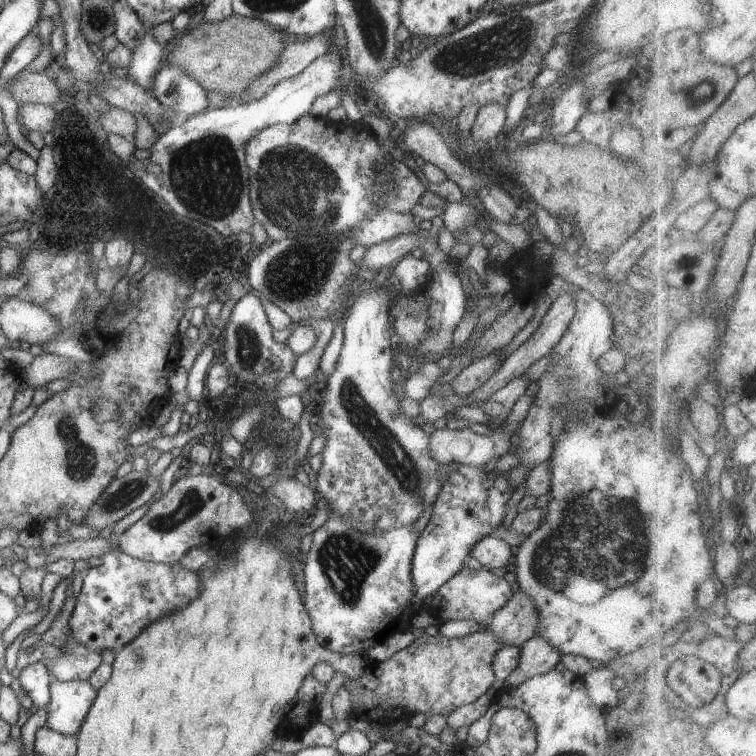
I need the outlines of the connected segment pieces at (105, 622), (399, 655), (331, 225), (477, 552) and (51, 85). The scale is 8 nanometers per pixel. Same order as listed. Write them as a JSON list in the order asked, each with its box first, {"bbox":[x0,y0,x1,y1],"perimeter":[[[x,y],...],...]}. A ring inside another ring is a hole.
[{"bbox":[69,551,200,653],"perimeter":[[[110,551],[101,557],[104,561],[99,567],[92,567],[83,574],[83,586],[78,594],[77,604],[70,616],[69,625],[72,636],[82,645],[94,649],[112,650],[114,653],[125,644],[134,640],[149,624],[169,617],[174,611],[186,608],[186,604],[200,596],[200,578],[198,571],[184,568],[180,563],[157,563],[140,560],[126,553]]]},{"bbox":[352,629,502,725],"perimeter":[[[480,629],[462,638],[446,638],[440,634],[431,637],[425,632],[418,632],[418,636],[406,648],[396,652],[388,660],[368,666],[361,677],[352,681],[352,715],[379,725],[388,725],[401,719],[408,721],[418,712],[424,713],[427,717],[447,717],[457,708],[480,698],[497,680],[493,671],[493,660],[502,647],[501,640],[490,629]]]},{"bbox":[245,115,428,247],"perimeter":[[[312,115],[301,116],[295,123],[287,125],[286,123],[278,123],[277,125],[269,126],[259,132],[258,136],[254,137],[245,146],[245,163],[249,168],[249,199],[253,208],[253,215],[256,222],[262,224],[267,230],[267,236],[273,242],[290,239],[299,236],[308,235],[350,235],[350,239],[354,239],[355,243],[363,247],[371,247],[379,242],[388,240],[390,237],[399,237],[401,234],[416,232],[417,227],[413,223],[413,218],[410,217],[410,210],[419,203],[420,197],[428,190],[427,182],[413,174],[401,160],[398,162],[388,163],[385,156],[386,150],[382,148],[376,141],[371,127],[364,122],[340,121],[338,123],[328,120],[328,118],[318,118]],[[382,165],[390,165],[392,179],[387,177],[378,177],[377,170],[381,169]]]},{"bbox":[468,534,512,573],"perimeter":[[[490,534],[470,549],[468,559],[470,557],[476,558],[483,568],[501,573],[510,564],[512,548],[499,536]]]},{"bbox":[10,69,60,107],"perimeter":[[[27,69],[14,77],[10,90],[18,104],[42,103],[52,107],[60,98],[60,90],[50,76]]]}]

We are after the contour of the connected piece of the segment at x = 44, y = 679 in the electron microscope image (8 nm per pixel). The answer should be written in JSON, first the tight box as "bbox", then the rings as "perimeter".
{"bbox":[16,661,54,708],"perimeter":[[[37,661],[16,673],[20,677],[23,692],[32,699],[33,704],[38,708],[47,706],[51,699],[49,686],[54,678],[45,662]]]}

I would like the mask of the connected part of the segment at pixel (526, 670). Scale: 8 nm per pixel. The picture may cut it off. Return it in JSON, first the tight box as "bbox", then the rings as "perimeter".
{"bbox":[503,633,561,690],"perimeter":[[[536,633],[522,644],[520,662],[503,682],[504,690],[518,686],[530,677],[546,674],[561,661],[561,656],[561,652],[549,640]]]}

